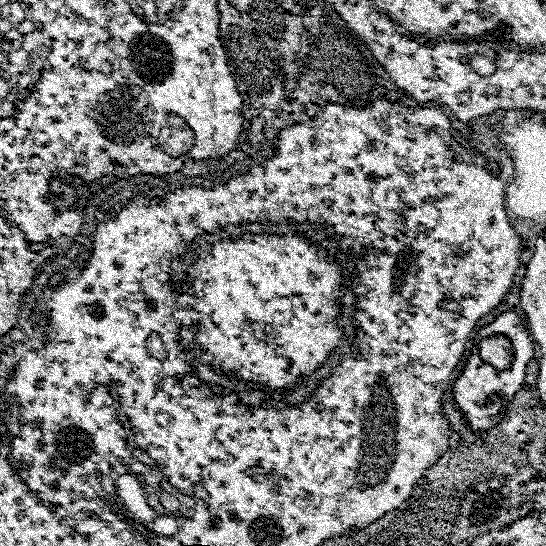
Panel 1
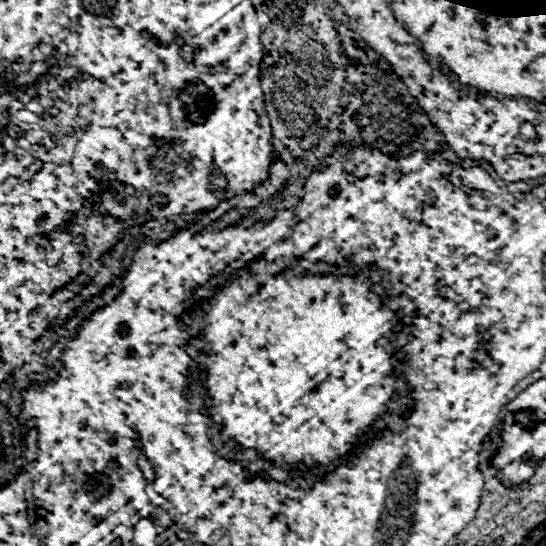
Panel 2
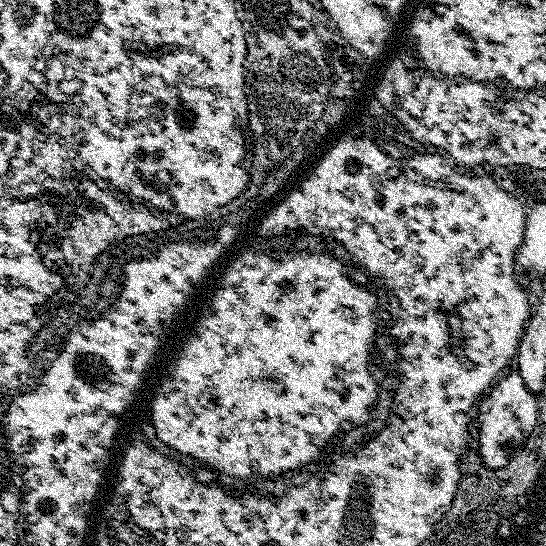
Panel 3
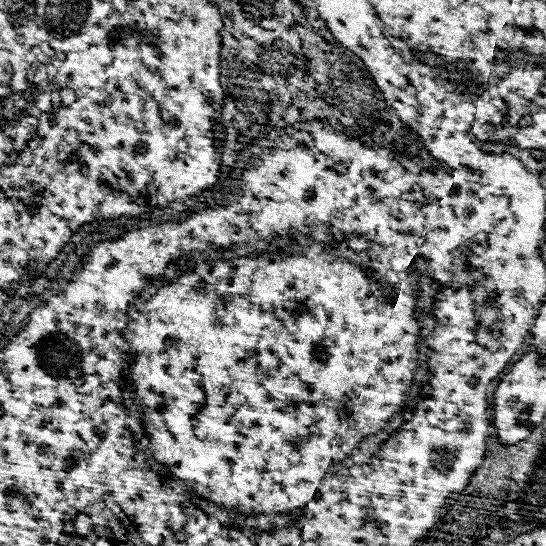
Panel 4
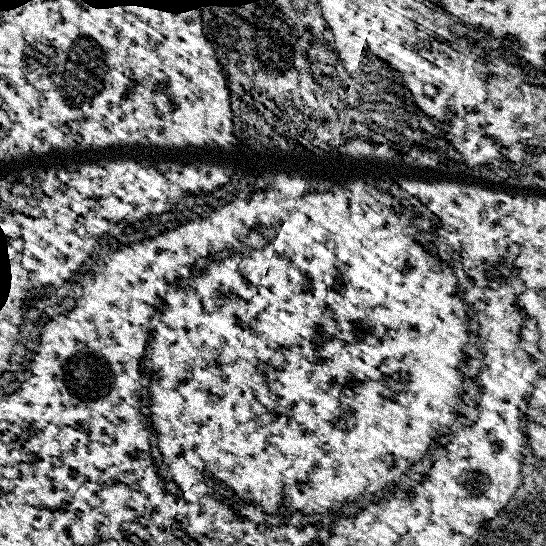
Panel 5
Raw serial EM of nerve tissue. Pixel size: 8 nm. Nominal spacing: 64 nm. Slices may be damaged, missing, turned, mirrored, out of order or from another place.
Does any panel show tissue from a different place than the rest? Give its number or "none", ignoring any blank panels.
none

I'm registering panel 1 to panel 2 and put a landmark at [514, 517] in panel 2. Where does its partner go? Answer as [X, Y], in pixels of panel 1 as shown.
[491, 449]

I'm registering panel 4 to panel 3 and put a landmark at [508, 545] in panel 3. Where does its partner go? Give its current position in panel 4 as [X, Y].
[511, 528]

